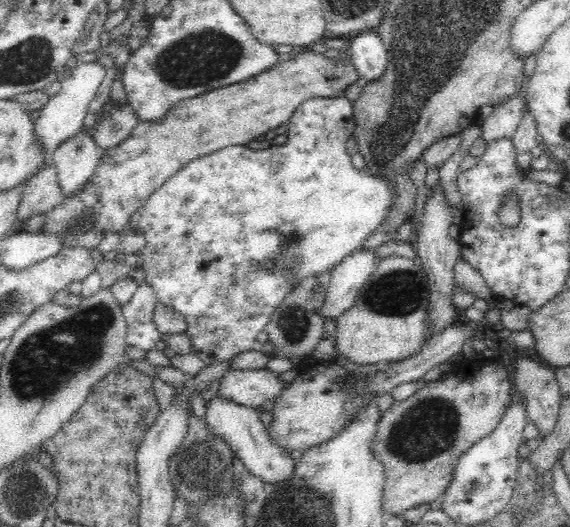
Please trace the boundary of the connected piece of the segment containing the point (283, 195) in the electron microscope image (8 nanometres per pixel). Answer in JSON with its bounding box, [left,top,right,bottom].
[128,97,397,366]

